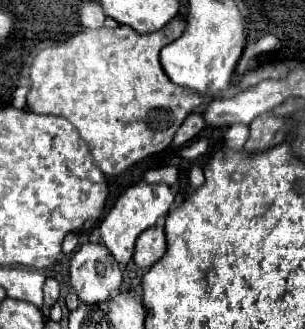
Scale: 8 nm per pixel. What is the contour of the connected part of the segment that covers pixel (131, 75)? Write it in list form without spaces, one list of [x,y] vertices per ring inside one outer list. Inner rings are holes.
[[[177,16],[163,30],[147,36],[141,36],[127,26],[117,26],[113,30],[81,30],[69,40],[55,42],[53,46],[36,44],[39,56],[31,66],[27,108],[35,114],[55,114],[73,122],[81,138],[89,144],[95,164],[107,176],[117,176],[139,160],[163,152],[187,114],[197,106],[205,106],[215,98],[235,96],[237,92],[255,86],[257,80],[285,78],[289,72],[283,64],[267,64],[249,70],[241,84],[229,86],[225,92],[197,94],[173,84],[159,62],[161,48],[177,40],[183,30],[185,20]]]

